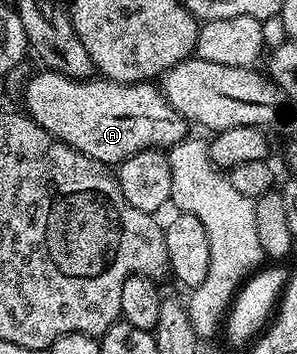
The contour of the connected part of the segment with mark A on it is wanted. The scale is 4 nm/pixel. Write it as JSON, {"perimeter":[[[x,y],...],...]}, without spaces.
{"perimeter":[[[40,70],[28,84],[28,97],[25,98],[24,104],[27,115],[51,136],[57,136],[71,148],[76,148],[82,154],[109,166],[118,166],[126,158],[145,152],[147,148],[167,150],[189,135],[189,121],[185,120],[182,114],[178,114],[174,106],[170,106],[163,91],[152,82],[119,84],[103,78],[72,80],[61,72]]]}

